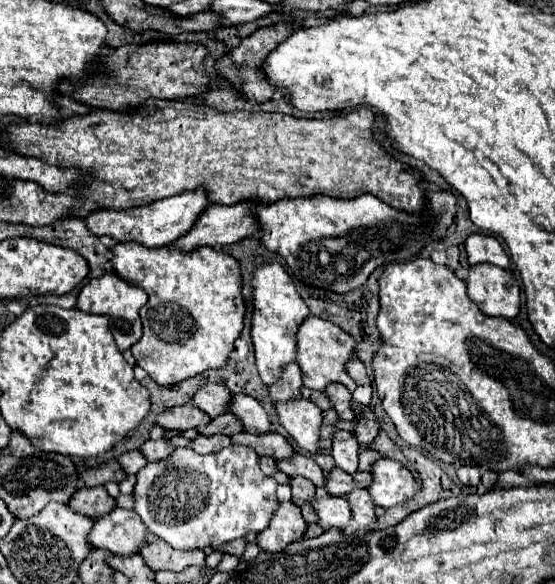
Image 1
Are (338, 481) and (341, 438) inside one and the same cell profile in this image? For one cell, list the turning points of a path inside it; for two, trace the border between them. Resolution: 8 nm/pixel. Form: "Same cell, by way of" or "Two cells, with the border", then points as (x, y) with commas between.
Two cells, with the border (338, 467), (341, 468), (345, 473), (349, 473), (349, 475), (356, 475), (358, 472)

